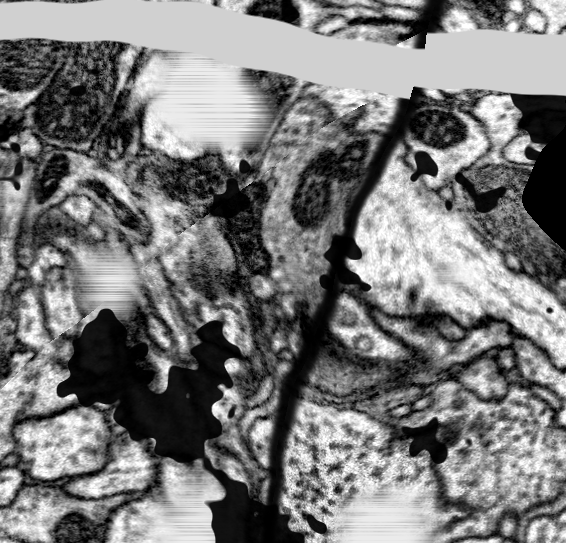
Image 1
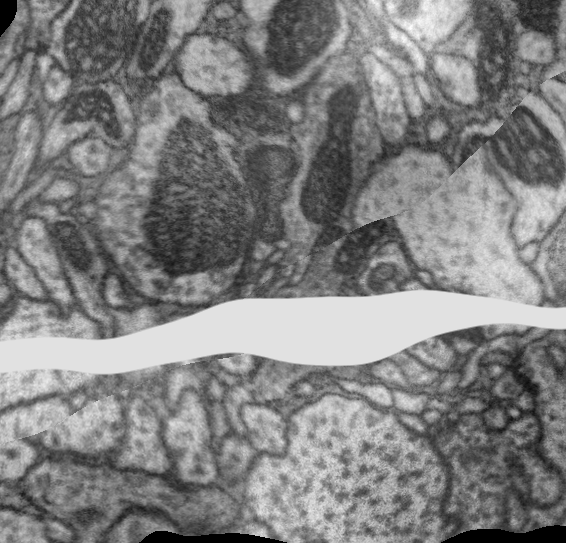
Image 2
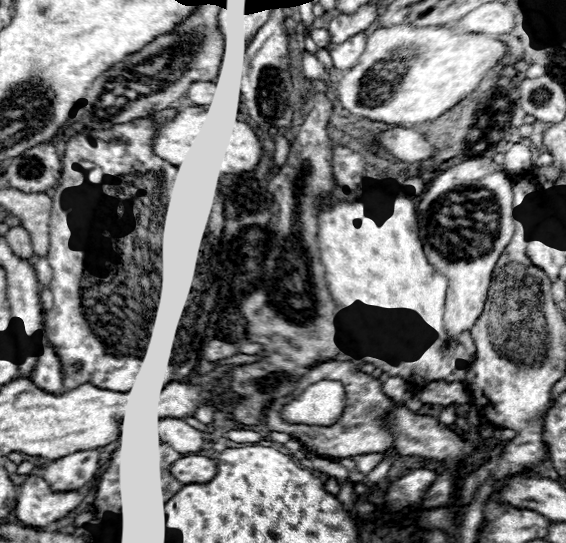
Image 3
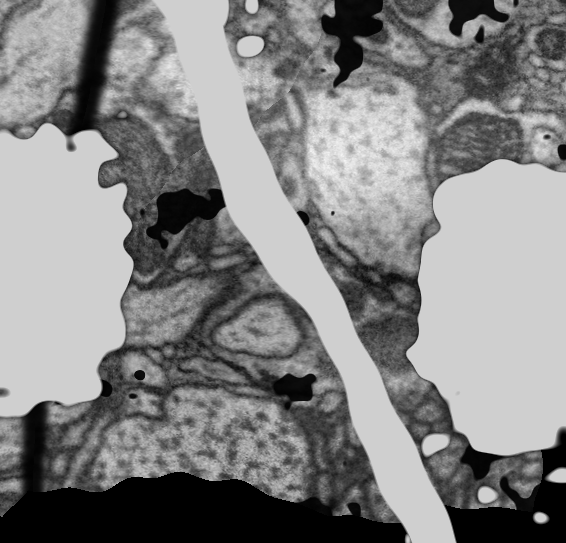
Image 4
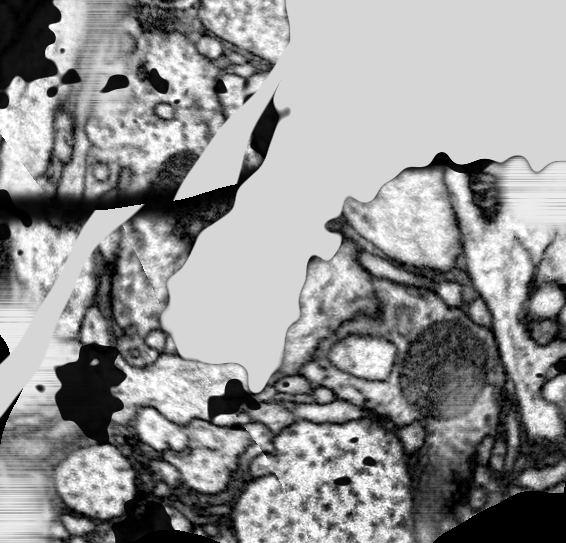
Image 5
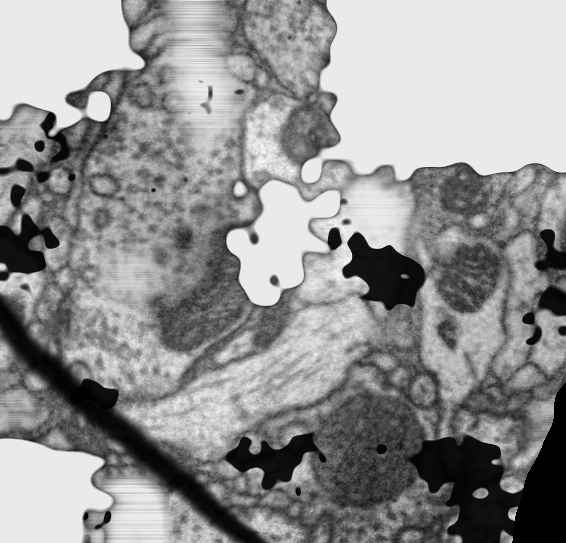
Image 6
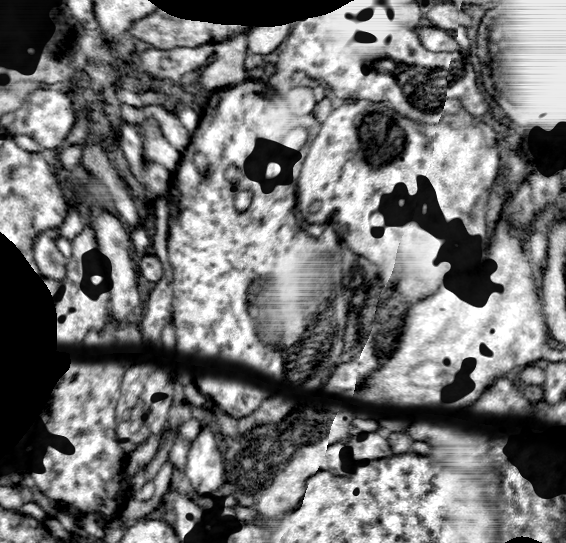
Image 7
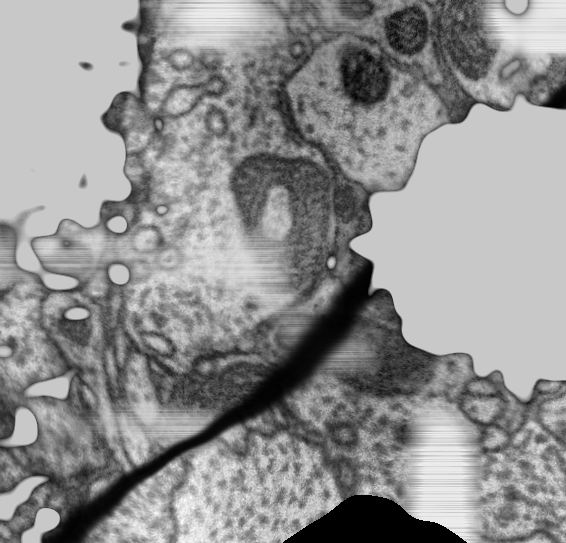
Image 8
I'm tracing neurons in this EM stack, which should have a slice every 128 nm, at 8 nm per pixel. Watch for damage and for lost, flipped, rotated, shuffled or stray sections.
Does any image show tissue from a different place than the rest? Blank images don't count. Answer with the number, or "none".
none

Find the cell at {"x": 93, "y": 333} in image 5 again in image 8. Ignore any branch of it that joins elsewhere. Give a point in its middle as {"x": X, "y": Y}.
{"x": 99, "y": 287}

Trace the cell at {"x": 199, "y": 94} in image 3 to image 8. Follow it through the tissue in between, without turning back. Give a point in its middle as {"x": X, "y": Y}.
{"x": 298, "y": 25}

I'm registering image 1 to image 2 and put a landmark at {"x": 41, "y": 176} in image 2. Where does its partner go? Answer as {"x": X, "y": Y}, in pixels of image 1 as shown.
{"x": 43, "y": 224}

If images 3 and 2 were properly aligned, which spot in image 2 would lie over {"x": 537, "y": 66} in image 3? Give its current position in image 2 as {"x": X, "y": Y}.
{"x": 527, "y": 20}

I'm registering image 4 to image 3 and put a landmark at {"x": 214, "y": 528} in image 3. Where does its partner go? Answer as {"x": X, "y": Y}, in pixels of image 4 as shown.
{"x": 156, "y": 468}

